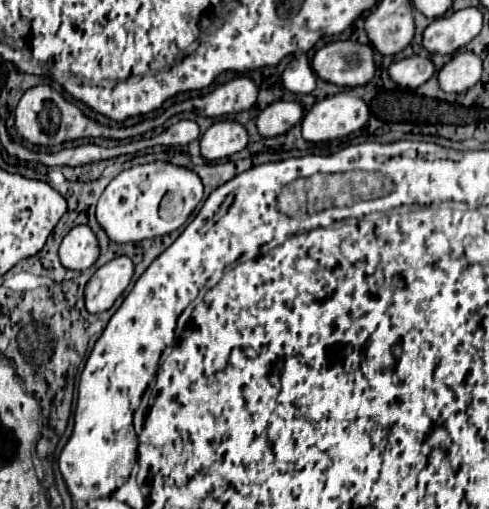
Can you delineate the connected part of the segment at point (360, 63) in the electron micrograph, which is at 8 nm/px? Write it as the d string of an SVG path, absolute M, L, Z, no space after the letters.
M335 40L315 52L311 66L319 78L343 88L353 88L367 84L375 76L373 54L369 44Z

